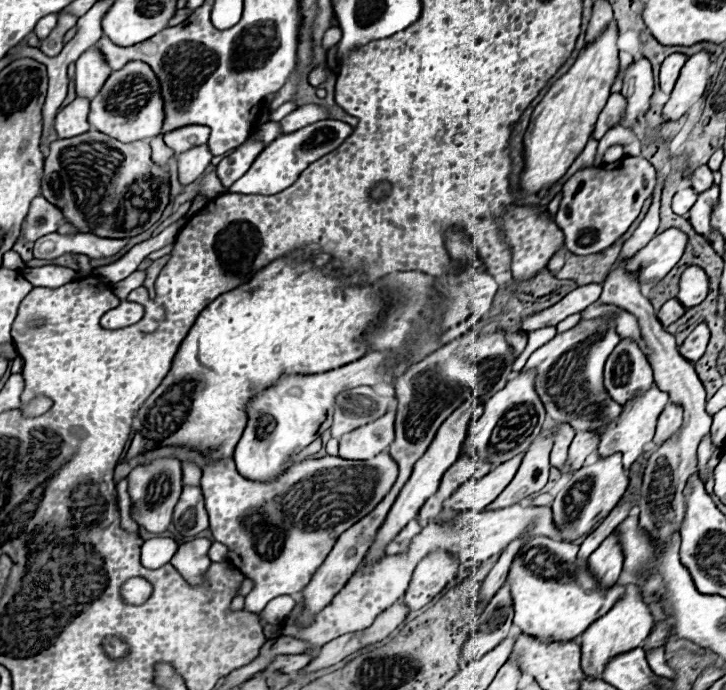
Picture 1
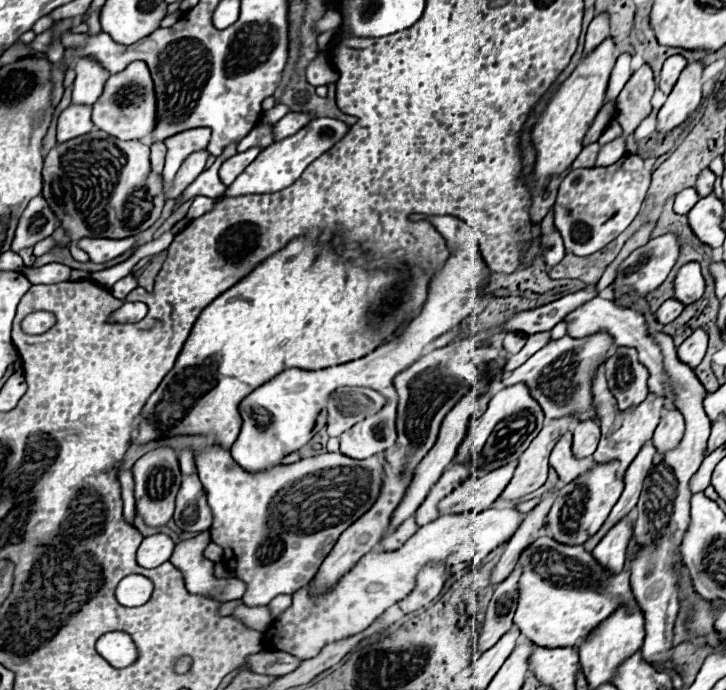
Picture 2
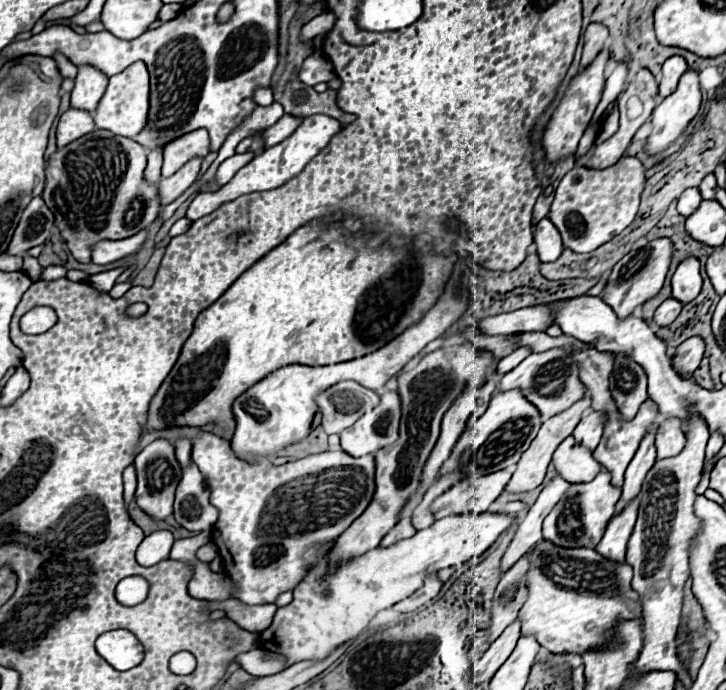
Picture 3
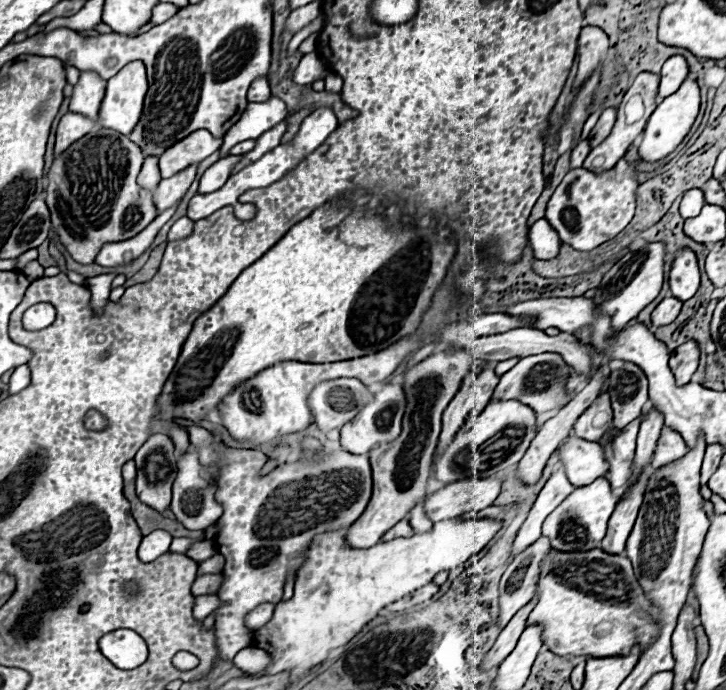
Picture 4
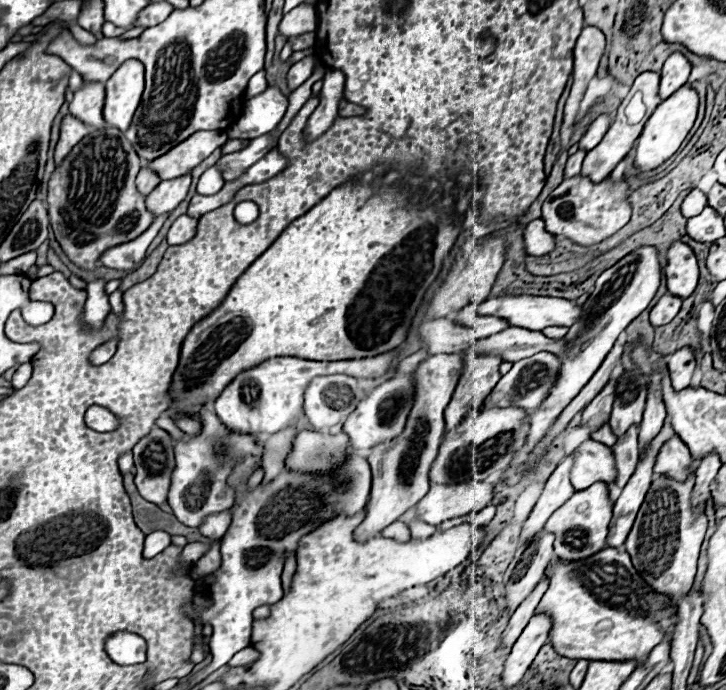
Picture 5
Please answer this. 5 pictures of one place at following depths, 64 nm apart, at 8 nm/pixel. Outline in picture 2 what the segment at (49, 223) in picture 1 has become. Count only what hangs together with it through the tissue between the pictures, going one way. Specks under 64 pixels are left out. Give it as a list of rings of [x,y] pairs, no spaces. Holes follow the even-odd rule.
[[[42,196],[32,198],[20,218],[16,238],[12,242],[12,250],[20,252],[22,248],[34,246],[36,242],[48,238],[58,226],[60,226],[60,220],[48,208],[48,202]]]

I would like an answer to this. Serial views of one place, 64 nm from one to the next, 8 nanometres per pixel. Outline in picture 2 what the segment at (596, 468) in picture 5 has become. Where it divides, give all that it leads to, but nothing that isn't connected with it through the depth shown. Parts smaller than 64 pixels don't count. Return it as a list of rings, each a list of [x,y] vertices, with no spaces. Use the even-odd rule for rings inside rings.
[[[566,432],[558,444],[554,446],[552,454],[550,454],[550,466],[558,472],[558,476],[564,482],[572,482],[576,476],[588,472],[594,462],[590,462],[588,458],[584,460],[576,460],[572,454],[572,432]]]

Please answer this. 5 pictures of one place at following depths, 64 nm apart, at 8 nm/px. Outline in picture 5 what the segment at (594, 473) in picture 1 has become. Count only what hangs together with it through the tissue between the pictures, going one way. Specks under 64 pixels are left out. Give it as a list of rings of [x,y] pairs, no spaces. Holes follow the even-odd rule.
[[[596,482],[586,490],[578,490],[572,494],[568,502],[564,502],[544,524],[546,532],[554,534],[554,554],[564,560],[580,560],[596,554],[606,548],[608,522],[612,518],[612,500],[608,496],[608,484]]]

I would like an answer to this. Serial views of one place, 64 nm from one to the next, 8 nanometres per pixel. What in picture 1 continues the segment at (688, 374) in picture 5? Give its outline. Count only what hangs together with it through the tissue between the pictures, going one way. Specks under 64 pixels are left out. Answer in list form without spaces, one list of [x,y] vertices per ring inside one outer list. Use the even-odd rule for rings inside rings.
[[[704,322],[704,324],[698,324],[698,326],[692,330],[692,334],[684,340],[684,344],[680,346],[680,354],[682,354],[686,360],[696,362],[696,360],[704,354],[706,346],[708,346],[708,340],[710,340],[708,324],[706,324],[706,322]]]

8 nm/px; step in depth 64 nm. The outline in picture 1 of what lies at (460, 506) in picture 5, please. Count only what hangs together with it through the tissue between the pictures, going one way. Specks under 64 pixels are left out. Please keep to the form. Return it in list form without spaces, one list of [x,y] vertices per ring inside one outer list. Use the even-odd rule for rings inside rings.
[[[524,454],[514,456],[512,460],[500,464],[496,470],[486,474],[484,478],[466,482],[444,502],[444,508],[458,510],[458,512],[460,510],[462,512],[464,510],[484,510],[510,484],[522,458],[524,458]]]

